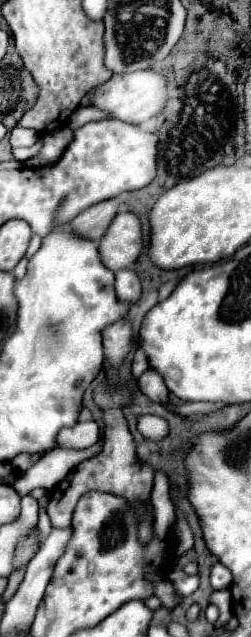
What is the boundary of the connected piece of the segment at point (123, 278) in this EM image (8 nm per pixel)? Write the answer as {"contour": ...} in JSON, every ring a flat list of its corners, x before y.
{"contour":[[118,270,116,272,116,294,120,300,138,302,142,288,140,288,138,276,132,270]]}

